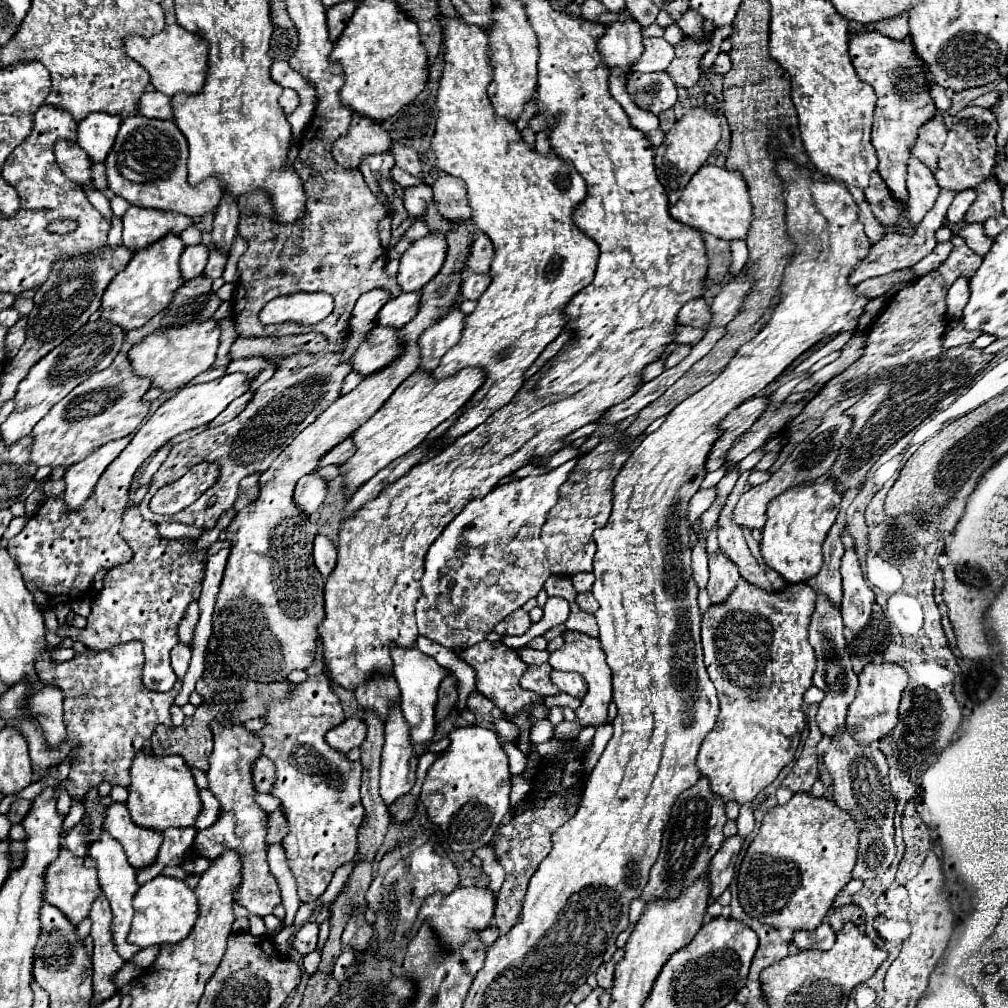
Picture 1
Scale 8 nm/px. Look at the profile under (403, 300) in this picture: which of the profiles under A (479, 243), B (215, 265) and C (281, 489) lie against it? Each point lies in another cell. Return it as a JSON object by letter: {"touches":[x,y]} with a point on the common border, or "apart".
{"A":"apart","B":"apart","C":{"touches":[415,314]}}

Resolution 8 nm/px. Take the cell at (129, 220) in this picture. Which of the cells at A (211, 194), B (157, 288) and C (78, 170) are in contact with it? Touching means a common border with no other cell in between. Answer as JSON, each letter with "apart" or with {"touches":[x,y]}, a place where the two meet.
{"A":{"touches":[163,209]},"B":{"touches":[157,240]},"C":"apart"}

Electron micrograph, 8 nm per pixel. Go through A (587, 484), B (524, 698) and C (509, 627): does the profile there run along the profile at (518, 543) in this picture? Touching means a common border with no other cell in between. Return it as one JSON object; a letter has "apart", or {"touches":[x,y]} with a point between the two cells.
{"A":{"touches":[546,517]},"B":{"touches":[472,646]},"C":{"touches":[506,616]}}

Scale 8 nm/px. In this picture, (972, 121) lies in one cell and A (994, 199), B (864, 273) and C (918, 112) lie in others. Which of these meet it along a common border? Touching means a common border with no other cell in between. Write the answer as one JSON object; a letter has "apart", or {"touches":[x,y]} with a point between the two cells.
{"A":{"touches":[983,182]},"B":{"touches":[948,190]},"C":"apart"}

